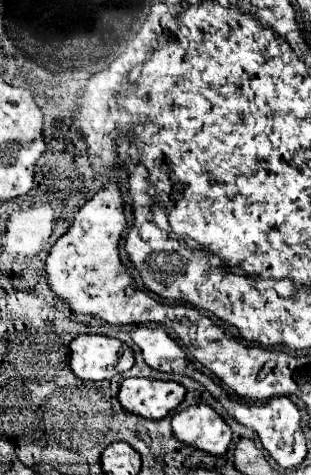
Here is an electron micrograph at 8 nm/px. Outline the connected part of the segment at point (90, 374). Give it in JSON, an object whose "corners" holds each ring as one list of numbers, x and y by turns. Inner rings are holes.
{"corners":[[78,335,70,343,70,369,82,381,104,381,128,371,134,355,128,345,104,335]]}

